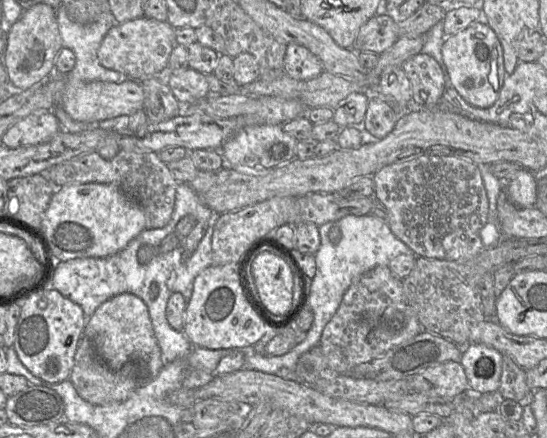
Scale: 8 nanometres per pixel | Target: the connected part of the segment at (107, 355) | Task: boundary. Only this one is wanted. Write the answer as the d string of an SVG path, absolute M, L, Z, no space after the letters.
M130 293L116 295L101 304L92 316L87 318L84 336L93 344L101 361L108 368L119 370L125 364L134 362L144 367L148 377L156 376L164 365L154 330L145 303Z

